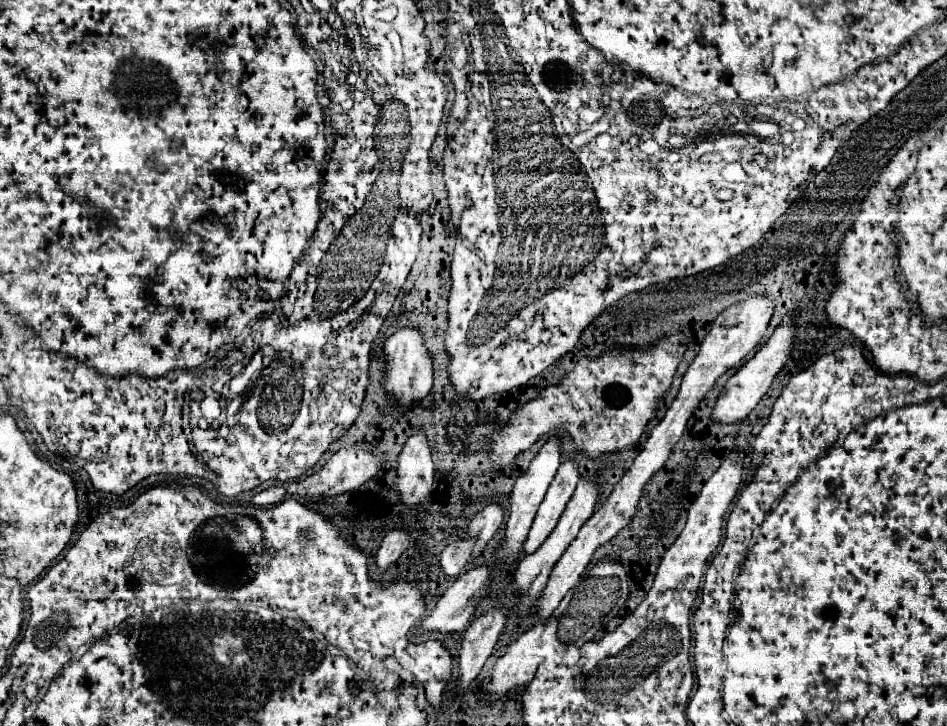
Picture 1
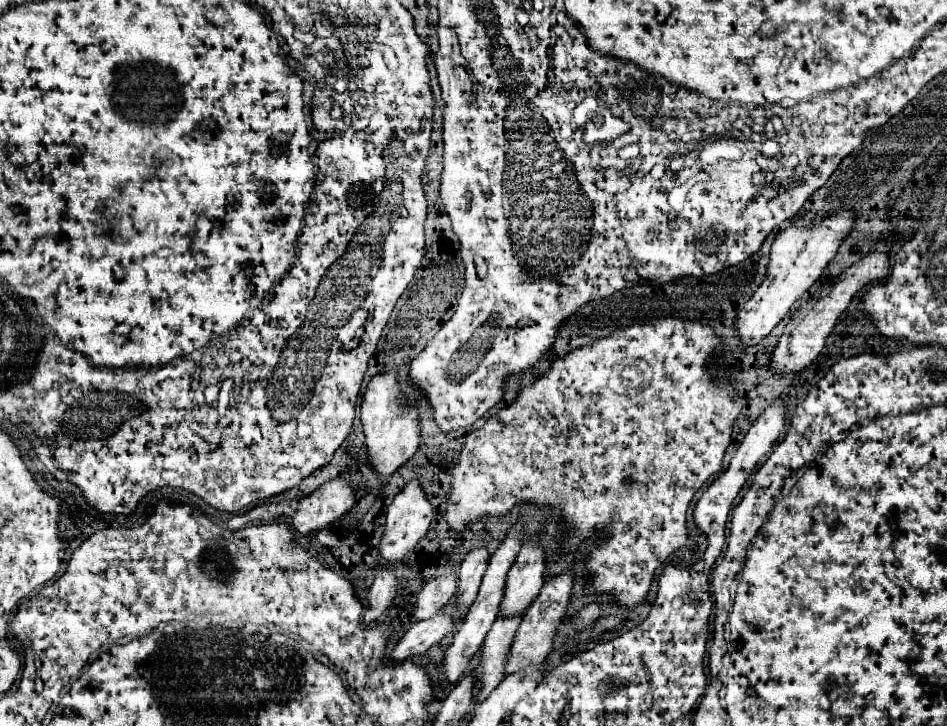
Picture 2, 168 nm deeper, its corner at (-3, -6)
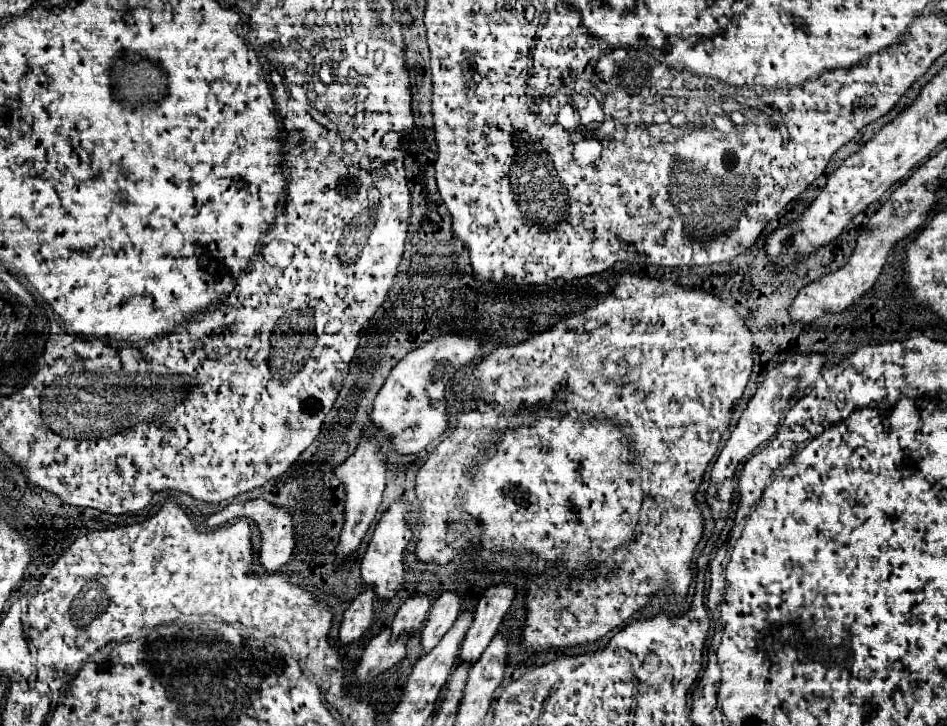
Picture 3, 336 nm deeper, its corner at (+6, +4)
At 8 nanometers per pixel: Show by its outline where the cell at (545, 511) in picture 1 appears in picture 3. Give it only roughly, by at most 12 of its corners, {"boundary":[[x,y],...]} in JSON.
{"boundary":[[493,584],[479,596],[459,650],[475,662],[489,646],[517,594]]}

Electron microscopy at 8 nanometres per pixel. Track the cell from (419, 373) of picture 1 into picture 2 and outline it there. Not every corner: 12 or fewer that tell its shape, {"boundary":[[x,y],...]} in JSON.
{"boundary":[[394,374],[362,398],[368,466],[382,486],[420,446]]}

